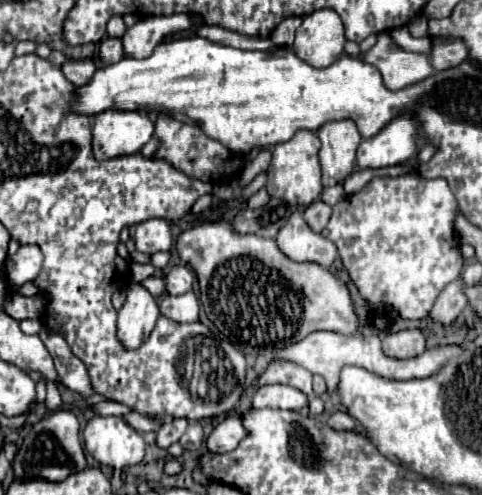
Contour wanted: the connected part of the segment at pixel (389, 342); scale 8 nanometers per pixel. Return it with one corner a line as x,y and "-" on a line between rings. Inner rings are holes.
404,329
398,333
390,333
382,341
382,345
384,345
384,353
388,353
388,357
408,359
408,357
416,357
416,355
424,353
426,339
420,329

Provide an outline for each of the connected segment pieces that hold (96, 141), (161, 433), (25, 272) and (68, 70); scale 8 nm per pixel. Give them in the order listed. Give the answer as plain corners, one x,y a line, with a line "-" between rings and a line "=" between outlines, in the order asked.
104,111
94,117
92,151
96,159
114,159
140,151
154,134
154,123
138,111
=
172,419
170,423
164,423
164,425
158,429
158,439
156,439
158,447
168,449
172,443
176,443
176,441
184,435
186,425
188,425
186,419
=
22,245
16,255
6,261
6,275
10,283
22,287
28,281
34,281
42,269
42,251
38,245
=
68,59
64,65
62,65
62,73
64,77
74,83
74,85
84,85
88,83
88,77
92,77
92,73
96,71
94,63
90,59
84,59
84,61
74,61
74,59

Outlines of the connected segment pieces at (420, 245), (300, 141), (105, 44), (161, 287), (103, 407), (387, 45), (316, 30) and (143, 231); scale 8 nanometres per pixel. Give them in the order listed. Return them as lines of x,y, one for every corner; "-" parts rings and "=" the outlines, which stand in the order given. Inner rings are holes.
410,171
396,177
374,177
362,191
346,195
332,207
332,217
322,235
336,243
344,269
366,301
386,303
404,319
424,319
434,307
440,291
448,281
454,281
464,267
464,257
454,233
456,215
458,203
446,179
426,179
=
298,131
290,141
278,143
272,149
272,161
268,167
268,195
288,201
290,205
310,205
322,193
322,179
320,179
320,139
312,131
=
106,37
100,41
100,59
102,63
110,65
110,63
116,63
124,57
124,47
122,47
122,41
120,39
112,39
112,37
=
148,277
148,279
142,281
142,285
144,285
152,295
156,295
156,297
166,295
166,283
164,283
162,277
=
102,401
102,403
96,403
96,405
90,405
94,413
98,415
126,415
130,409
126,405
120,405
116,401
=
380,33
378,43
362,55
362,61
374,65
382,73
384,87
390,91
414,85
432,73
428,57
400,49
388,33
=
318,9
304,17
296,31
294,53
312,67
328,67
344,53
342,19
332,9
=
148,219
138,223
134,233
136,249
140,253
156,253
156,251
170,251
172,247
172,233
164,219

